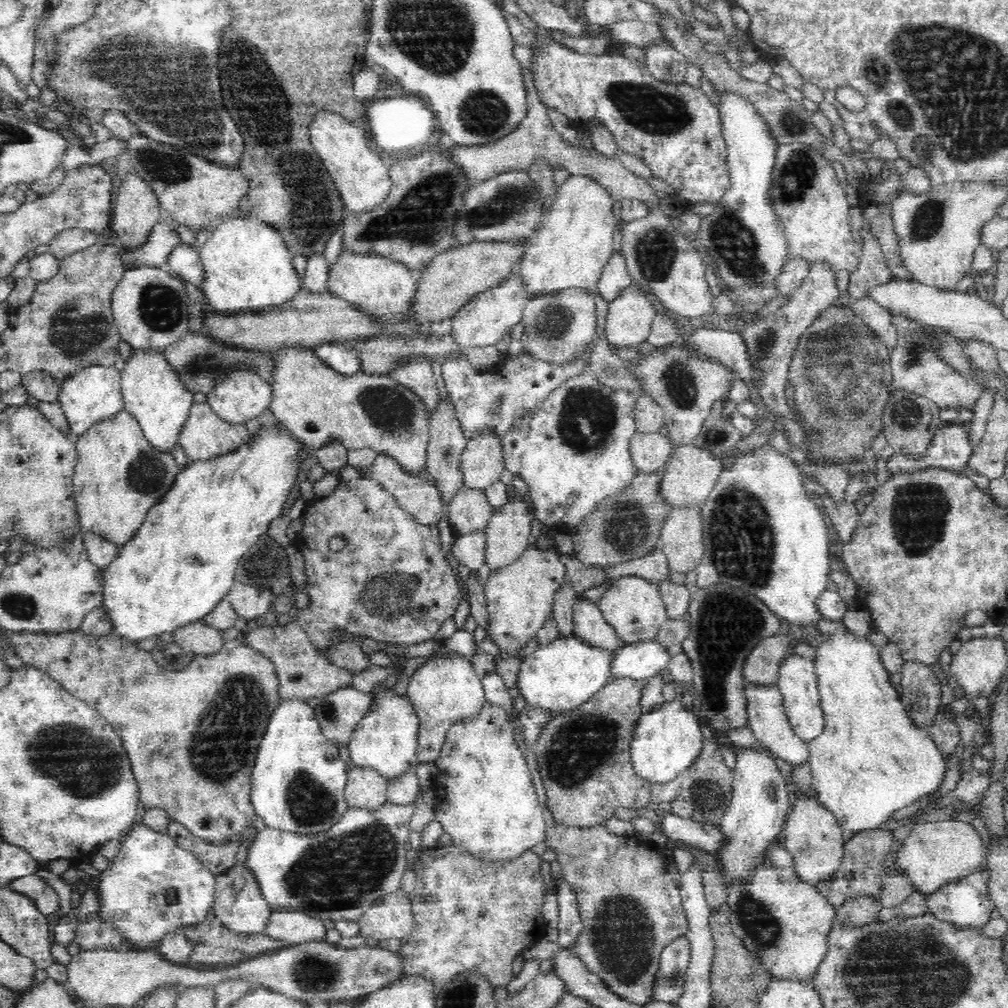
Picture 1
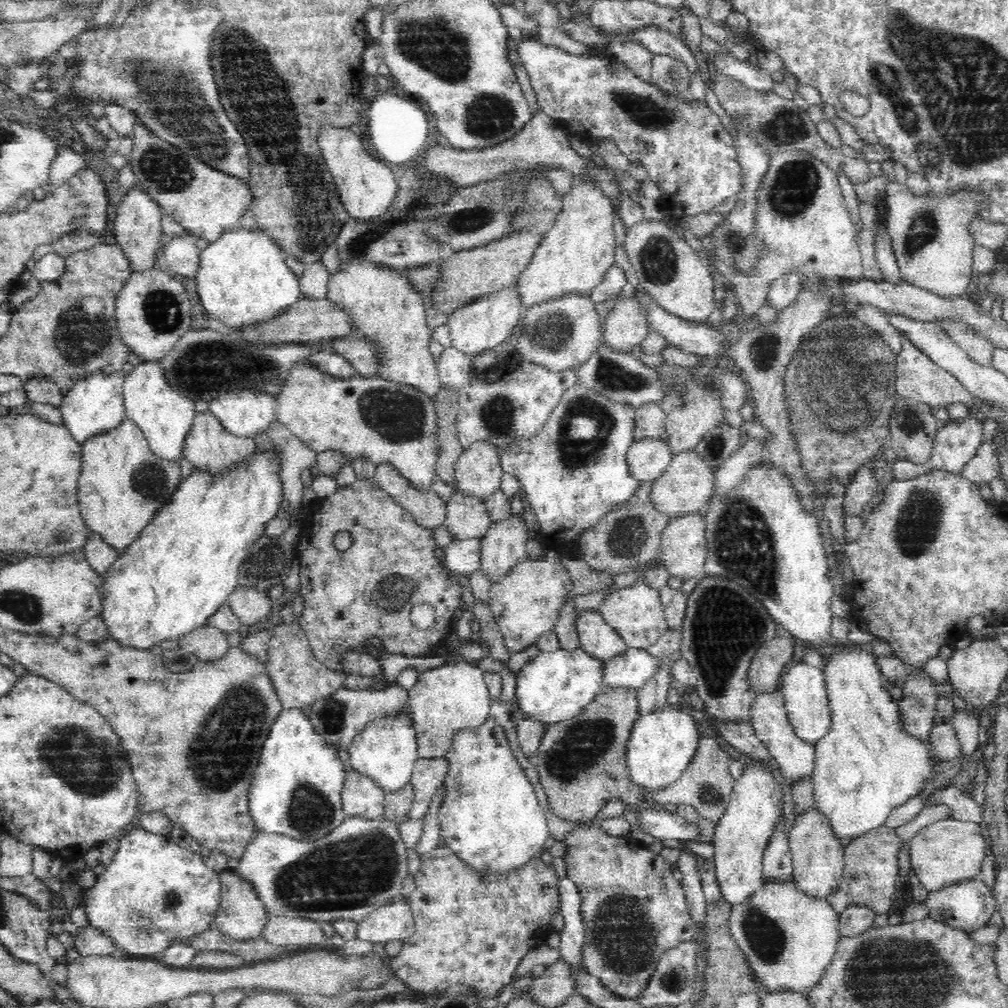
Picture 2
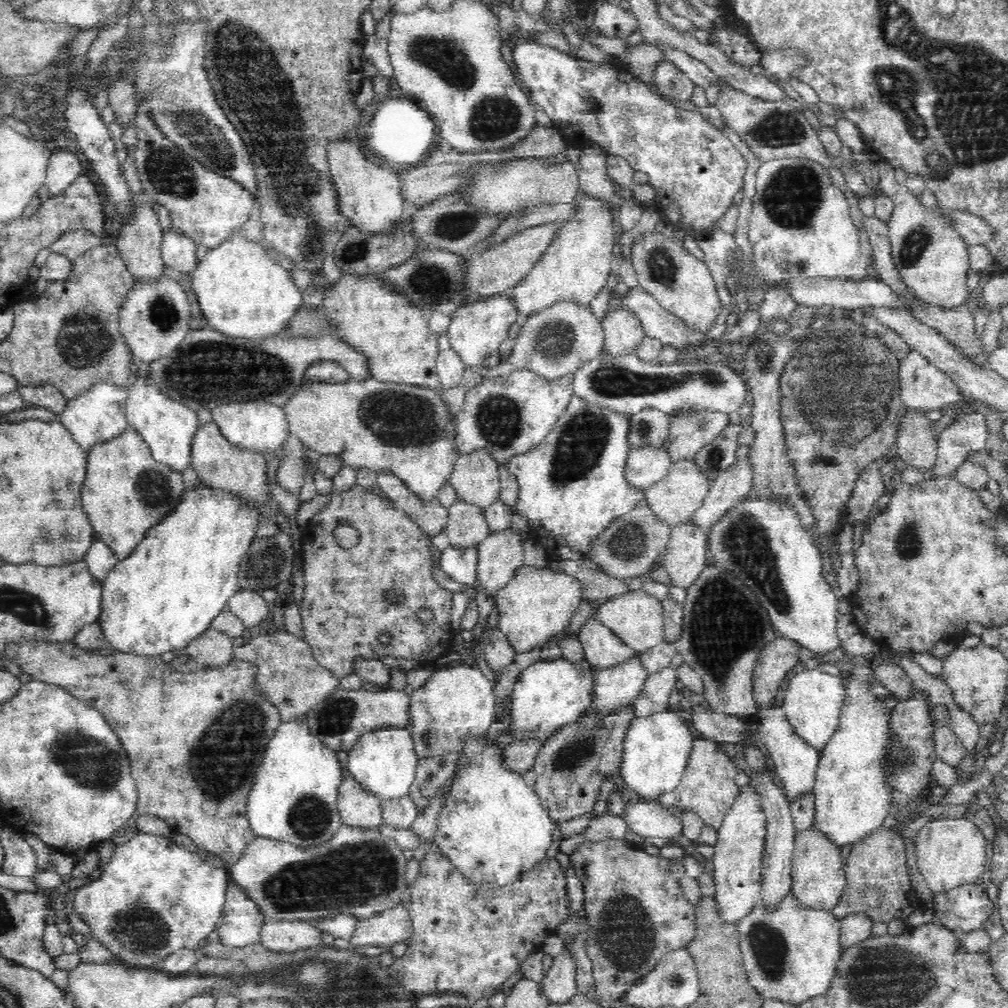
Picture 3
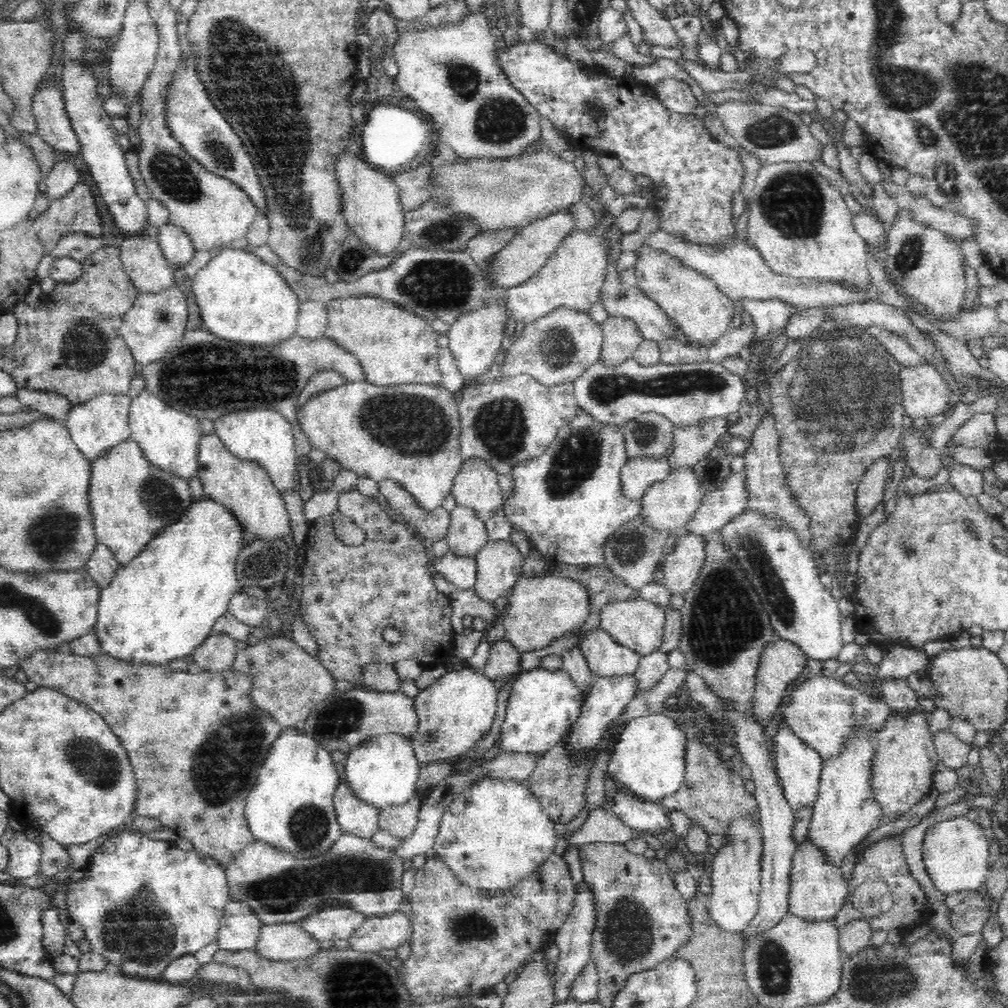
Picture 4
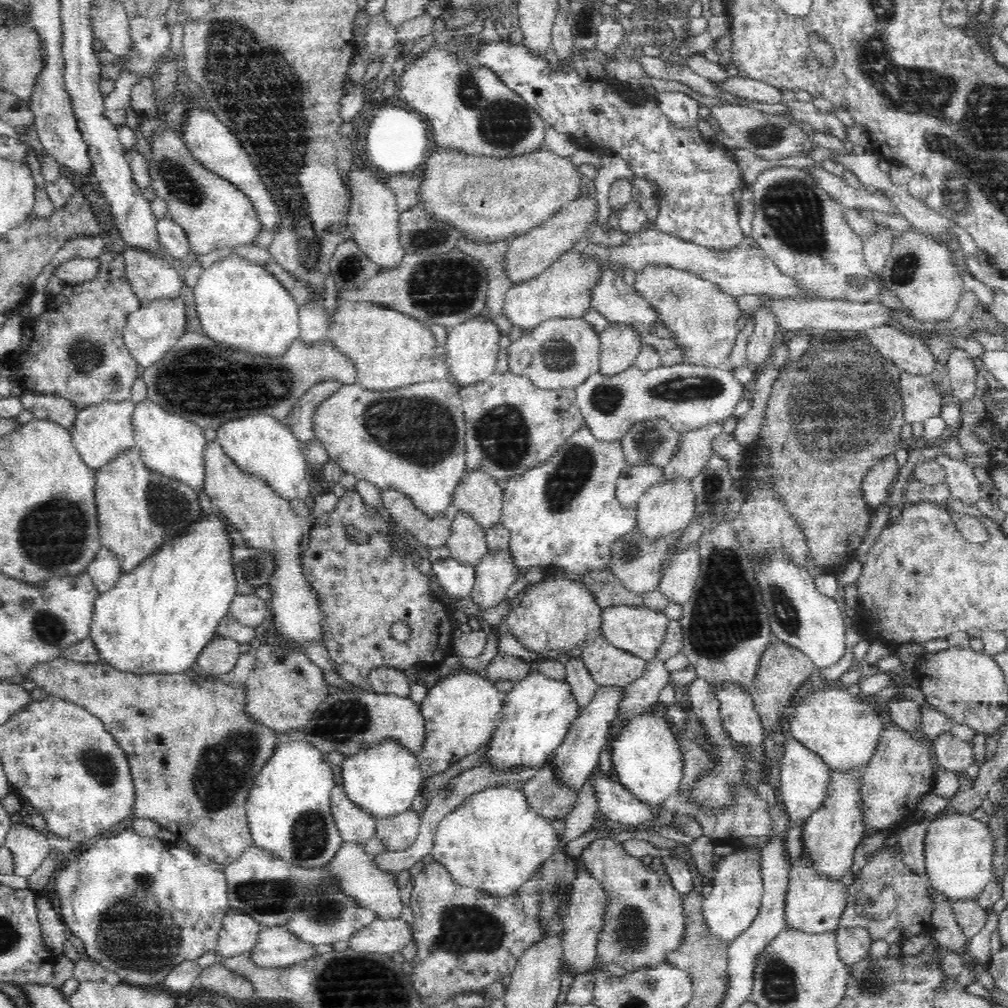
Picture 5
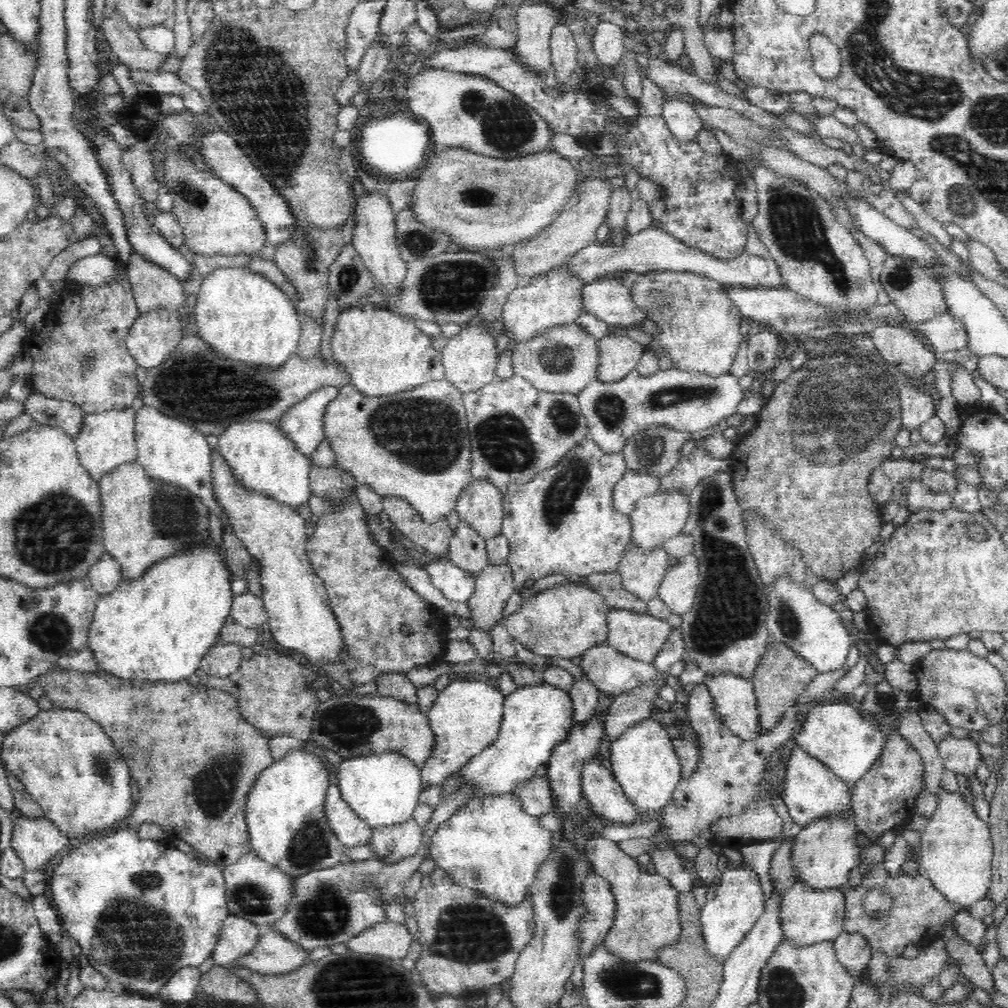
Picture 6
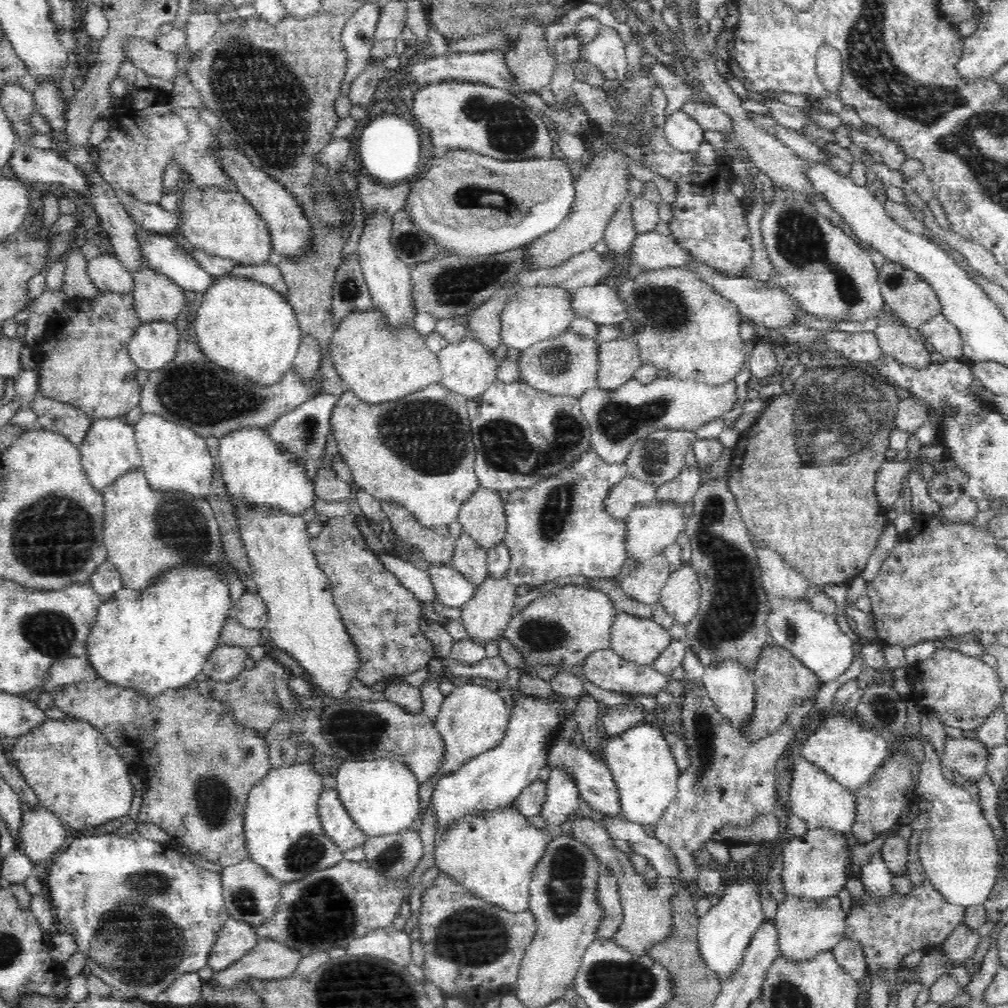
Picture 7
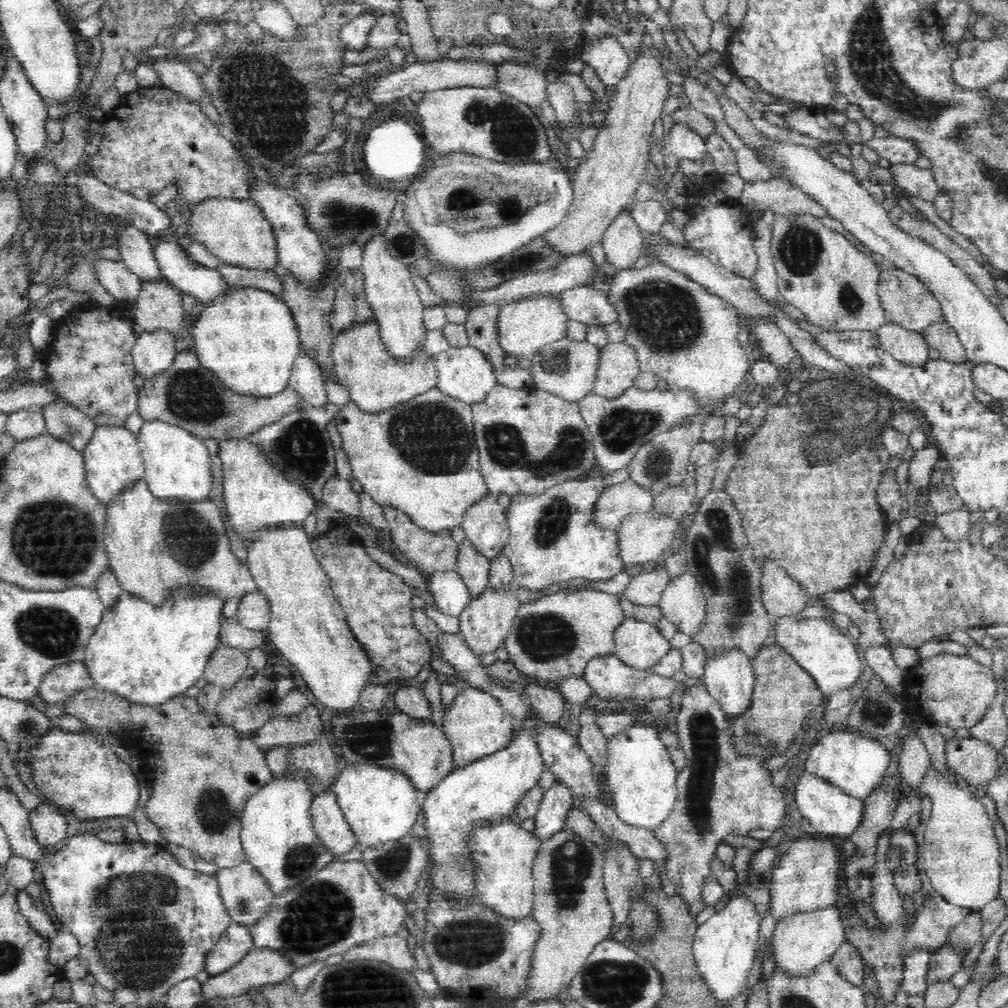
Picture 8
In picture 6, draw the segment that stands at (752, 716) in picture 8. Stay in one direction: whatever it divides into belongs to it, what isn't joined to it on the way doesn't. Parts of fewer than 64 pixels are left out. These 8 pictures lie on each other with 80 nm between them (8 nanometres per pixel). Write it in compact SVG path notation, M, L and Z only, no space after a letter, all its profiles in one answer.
M778 641L770 643L756 668L752 681L763 734L768 733L783 720L789 708L796 704L798 698L819 673L808 660L790 649L787 644Z

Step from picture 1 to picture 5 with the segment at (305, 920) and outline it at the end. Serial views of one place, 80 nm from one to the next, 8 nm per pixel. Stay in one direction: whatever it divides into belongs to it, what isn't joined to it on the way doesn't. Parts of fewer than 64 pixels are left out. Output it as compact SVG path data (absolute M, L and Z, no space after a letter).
M286 926L262 927L259 940L250 953L258 966L290 966L316 954L312 943L301 940Z

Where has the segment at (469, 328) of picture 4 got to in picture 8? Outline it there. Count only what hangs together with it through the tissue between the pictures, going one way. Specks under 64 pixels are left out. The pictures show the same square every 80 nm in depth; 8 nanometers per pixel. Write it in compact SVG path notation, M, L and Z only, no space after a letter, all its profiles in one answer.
M468 343L466 346L448 347L444 352L434 355L438 380L436 387L444 393L459 398L469 405L482 402L489 390L497 385L496 372L490 359L478 347Z

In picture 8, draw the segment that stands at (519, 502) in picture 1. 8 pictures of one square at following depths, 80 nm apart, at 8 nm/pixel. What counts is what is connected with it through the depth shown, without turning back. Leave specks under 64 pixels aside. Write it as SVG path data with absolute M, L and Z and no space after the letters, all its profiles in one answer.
M488 585L473 598L459 614L460 633L465 638L469 648L477 654L494 654L498 646L505 646L505 638L516 618L520 601L516 590L511 585L493 587Z

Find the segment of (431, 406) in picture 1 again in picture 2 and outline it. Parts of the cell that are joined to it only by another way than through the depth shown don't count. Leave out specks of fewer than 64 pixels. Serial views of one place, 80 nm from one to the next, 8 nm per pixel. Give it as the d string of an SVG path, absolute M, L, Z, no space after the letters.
M368 260L340 262L340 270L330 277L327 297L342 304L355 319L356 331L350 338L368 338L382 347L383 366L378 376L413 386L435 400L443 384L429 350L432 336L426 322L426 304L403 270Z

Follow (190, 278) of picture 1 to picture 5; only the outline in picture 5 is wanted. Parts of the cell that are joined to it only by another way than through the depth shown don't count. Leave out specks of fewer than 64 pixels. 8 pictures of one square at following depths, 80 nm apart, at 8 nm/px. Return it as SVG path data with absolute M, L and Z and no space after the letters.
M168 216L158 223L158 241L167 258L174 264L176 260L184 260L191 254L191 245L186 232Z

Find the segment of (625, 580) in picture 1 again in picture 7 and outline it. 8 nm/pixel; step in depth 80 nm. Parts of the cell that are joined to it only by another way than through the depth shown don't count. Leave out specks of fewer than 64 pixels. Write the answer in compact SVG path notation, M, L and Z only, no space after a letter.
M624 611L613 616L610 649L634 664L653 665L672 636L652 618L640 618Z

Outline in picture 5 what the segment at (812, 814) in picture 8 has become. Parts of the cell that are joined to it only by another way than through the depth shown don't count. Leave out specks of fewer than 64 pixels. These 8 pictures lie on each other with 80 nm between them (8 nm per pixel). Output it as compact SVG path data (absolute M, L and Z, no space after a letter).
M786 733L784 736L784 756L778 765L776 774L777 789L781 795L783 804L792 816L792 826L807 818L816 810L824 798L826 798L826 790L828 790L828 773L829 766L814 751L802 745L798 739L791 737Z

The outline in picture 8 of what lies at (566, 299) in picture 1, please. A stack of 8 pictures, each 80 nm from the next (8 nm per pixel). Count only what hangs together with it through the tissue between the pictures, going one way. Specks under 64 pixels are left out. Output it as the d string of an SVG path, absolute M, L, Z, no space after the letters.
M570 335L541 346L530 358L532 388L555 394L568 401L579 401L595 386L600 349L601 347L586 339L577 341L570 338Z

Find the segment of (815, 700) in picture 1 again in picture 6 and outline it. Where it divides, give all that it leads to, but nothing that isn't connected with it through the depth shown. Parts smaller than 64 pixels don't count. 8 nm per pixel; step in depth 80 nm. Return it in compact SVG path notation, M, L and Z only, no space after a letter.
M828 700L824 704L810 705L802 716L800 730L795 732L795 743L812 757L826 763L832 772L849 786L854 786L881 755L886 733L878 730L864 714L862 708L846 700Z

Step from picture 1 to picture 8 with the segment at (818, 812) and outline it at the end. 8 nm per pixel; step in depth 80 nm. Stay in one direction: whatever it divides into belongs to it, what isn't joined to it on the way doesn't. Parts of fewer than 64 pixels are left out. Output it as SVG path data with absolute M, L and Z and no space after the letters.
M835 905L815 911L794 911L780 917L774 930L774 958L776 965L795 975L805 975L827 961L837 946L845 941L844 922Z

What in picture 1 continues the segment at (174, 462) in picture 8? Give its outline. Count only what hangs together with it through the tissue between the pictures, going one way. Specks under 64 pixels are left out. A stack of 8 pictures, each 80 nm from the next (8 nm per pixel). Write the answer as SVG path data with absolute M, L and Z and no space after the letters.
M148 347L132 350L121 371L121 387L124 409L132 413L139 422L145 437L152 446L163 452L172 452L177 442L177 434L187 419L193 394L186 389L184 381L168 362L164 350Z

